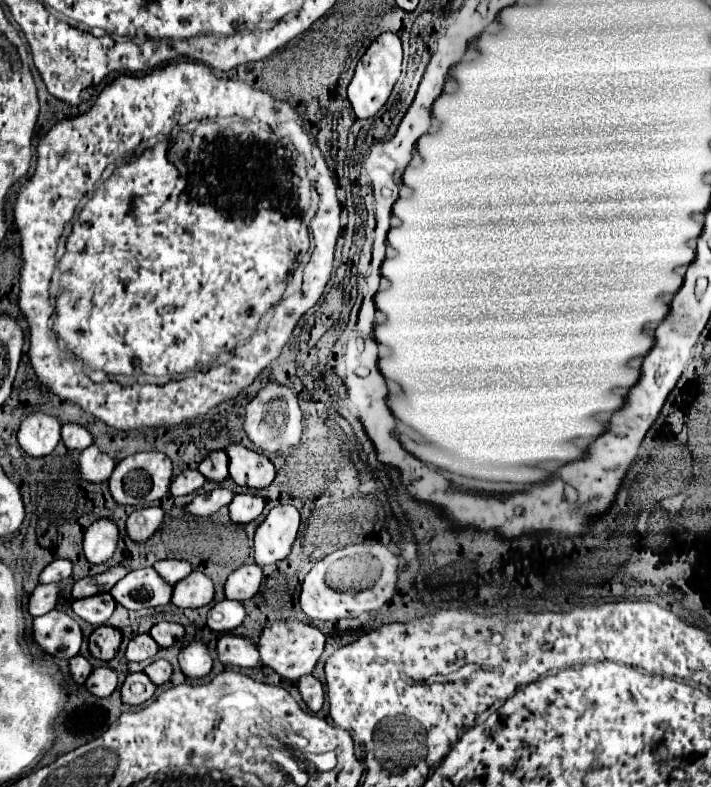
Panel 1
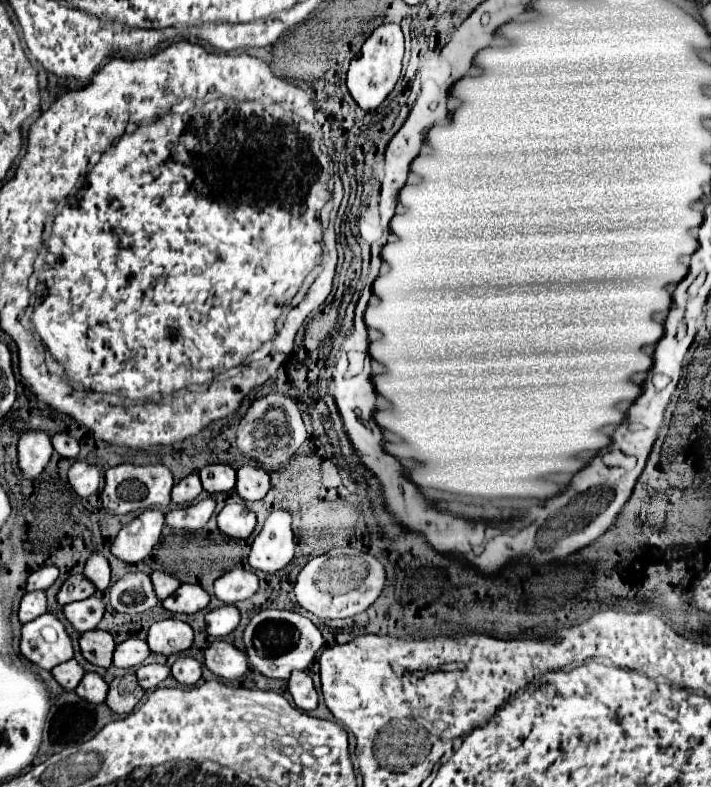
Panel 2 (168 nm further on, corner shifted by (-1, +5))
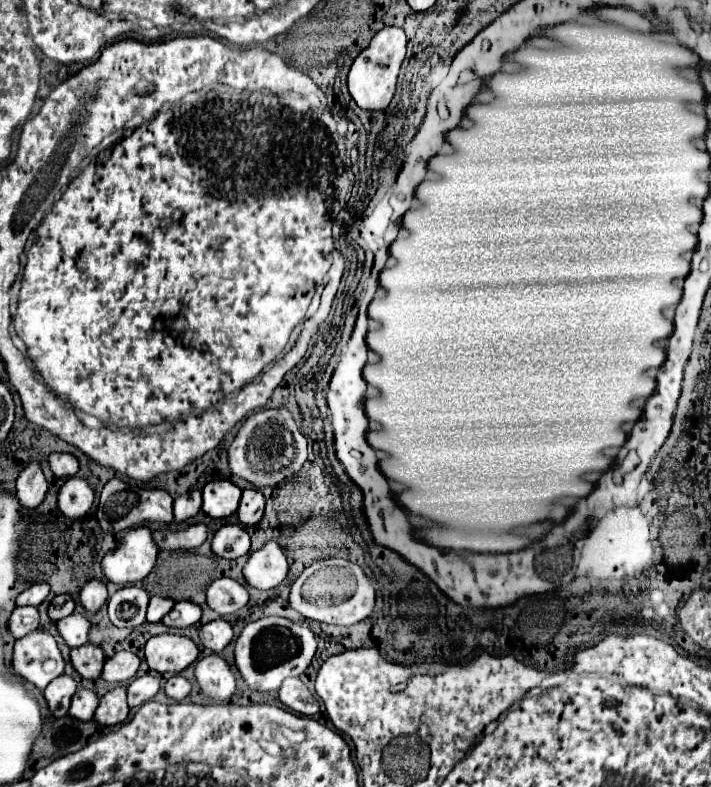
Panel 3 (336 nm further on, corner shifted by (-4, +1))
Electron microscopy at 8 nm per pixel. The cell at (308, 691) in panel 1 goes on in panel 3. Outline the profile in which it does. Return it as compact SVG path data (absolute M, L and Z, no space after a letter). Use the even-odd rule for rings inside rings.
M290 677L288 681L282 683L280 701L288 709L292 709L292 711L296 711L300 715L308 715L308 717L316 715L318 709L320 709L318 699L310 693L310 689L302 683L300 677Z

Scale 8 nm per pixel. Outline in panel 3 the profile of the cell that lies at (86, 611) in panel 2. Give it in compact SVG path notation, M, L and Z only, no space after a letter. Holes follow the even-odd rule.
M74 611L72 615L64 617L58 621L58 631L64 637L68 647L80 647L88 641L88 633L90 633L92 623L78 611Z

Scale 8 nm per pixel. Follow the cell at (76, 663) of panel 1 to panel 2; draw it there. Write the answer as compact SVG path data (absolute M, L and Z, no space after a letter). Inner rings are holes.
M75 659L57 665L55 669L51 669L51 673L53 673L53 679L67 691L73 691L79 685L81 677L85 675L85 671L81 669L81 665Z

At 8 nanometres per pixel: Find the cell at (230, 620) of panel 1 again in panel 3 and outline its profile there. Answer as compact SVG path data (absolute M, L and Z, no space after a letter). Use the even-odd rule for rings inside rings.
M226 619L210 621L200 629L200 641L212 653L220 653L232 641L232 637L234 637L234 629Z

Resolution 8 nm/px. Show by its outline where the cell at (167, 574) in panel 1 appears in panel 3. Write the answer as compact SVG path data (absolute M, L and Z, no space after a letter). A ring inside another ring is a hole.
M154 595L154 597L150 597L150 605L148 605L148 615L146 615L146 619L148 619L150 623L160 621L172 607L174 607L174 601L172 601L170 597Z

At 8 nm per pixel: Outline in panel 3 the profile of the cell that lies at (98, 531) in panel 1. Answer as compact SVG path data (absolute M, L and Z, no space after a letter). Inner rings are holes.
M90 579L84 583L84 587L80 589L80 601L88 611L98 611L108 599L108 591L106 591L106 581L100 579Z

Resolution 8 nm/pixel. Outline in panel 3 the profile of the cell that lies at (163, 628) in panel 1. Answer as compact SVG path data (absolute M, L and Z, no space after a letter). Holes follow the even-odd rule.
M162 633L148 639L144 653L150 669L158 673L166 671L178 673L196 661L198 647L190 637L176 633Z

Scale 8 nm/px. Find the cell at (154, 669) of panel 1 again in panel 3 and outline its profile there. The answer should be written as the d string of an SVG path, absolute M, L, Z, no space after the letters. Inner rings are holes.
M142 675L138 679L134 679L128 685L128 705L130 707L138 707L146 701L150 701L160 689L160 679L156 675Z

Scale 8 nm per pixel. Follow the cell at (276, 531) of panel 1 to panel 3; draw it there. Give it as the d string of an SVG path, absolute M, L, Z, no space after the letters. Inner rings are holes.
M270 539L262 549L250 553L244 567L248 585L256 589L274 589L288 575L288 559L276 539Z

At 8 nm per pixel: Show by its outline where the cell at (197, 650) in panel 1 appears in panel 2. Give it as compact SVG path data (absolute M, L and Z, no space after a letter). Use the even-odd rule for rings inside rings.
M179 657L171 667L171 677L181 685L195 685L201 679L203 665L191 657Z

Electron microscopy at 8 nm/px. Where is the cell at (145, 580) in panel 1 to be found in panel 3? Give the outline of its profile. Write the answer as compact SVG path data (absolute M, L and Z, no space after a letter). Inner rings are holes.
M126 585L108 599L108 615L116 627L134 627L146 621L148 593L144 587Z

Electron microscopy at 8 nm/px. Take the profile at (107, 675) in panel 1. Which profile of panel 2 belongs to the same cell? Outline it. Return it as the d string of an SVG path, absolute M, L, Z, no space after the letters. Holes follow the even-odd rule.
M87 673L77 685L75 693L89 703L103 703L107 697L107 683L97 673Z

